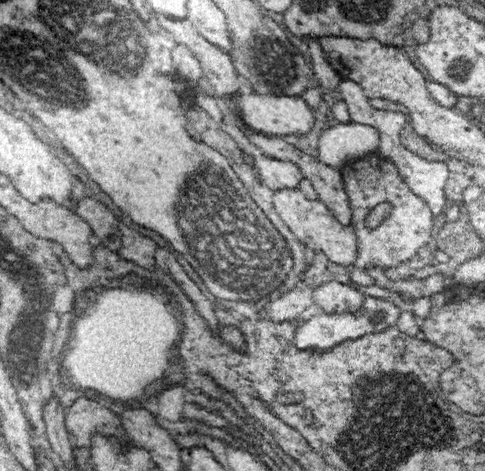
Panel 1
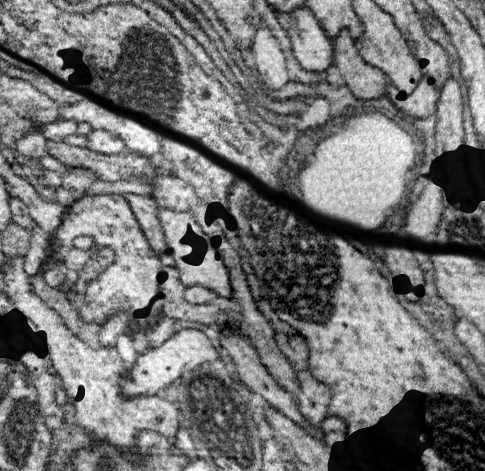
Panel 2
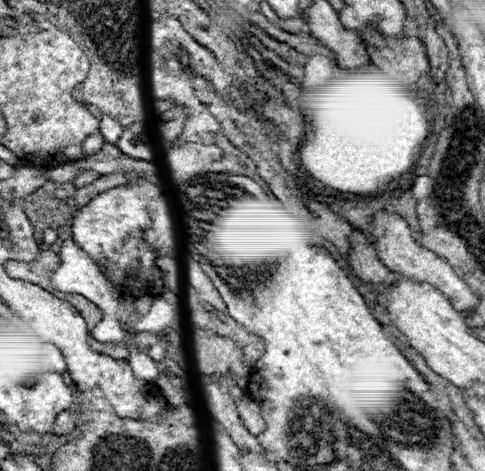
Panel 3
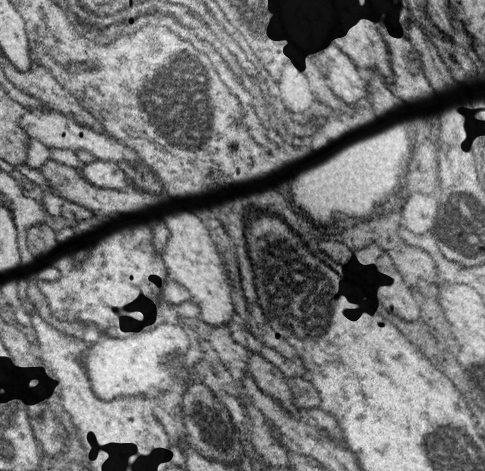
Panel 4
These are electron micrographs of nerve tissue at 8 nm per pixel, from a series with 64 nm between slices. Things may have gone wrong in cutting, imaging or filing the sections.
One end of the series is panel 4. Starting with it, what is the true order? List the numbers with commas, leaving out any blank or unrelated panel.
4, 2, 1, 3

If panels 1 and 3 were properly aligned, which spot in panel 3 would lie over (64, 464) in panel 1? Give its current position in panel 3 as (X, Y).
(435, 25)

